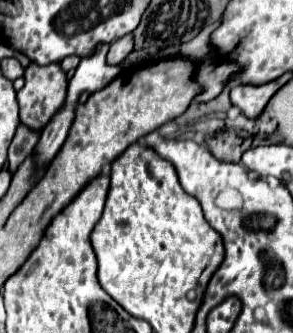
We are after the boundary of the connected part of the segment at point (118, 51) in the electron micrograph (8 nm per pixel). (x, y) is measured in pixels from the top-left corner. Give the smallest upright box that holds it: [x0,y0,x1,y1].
[107,35,133,65]

